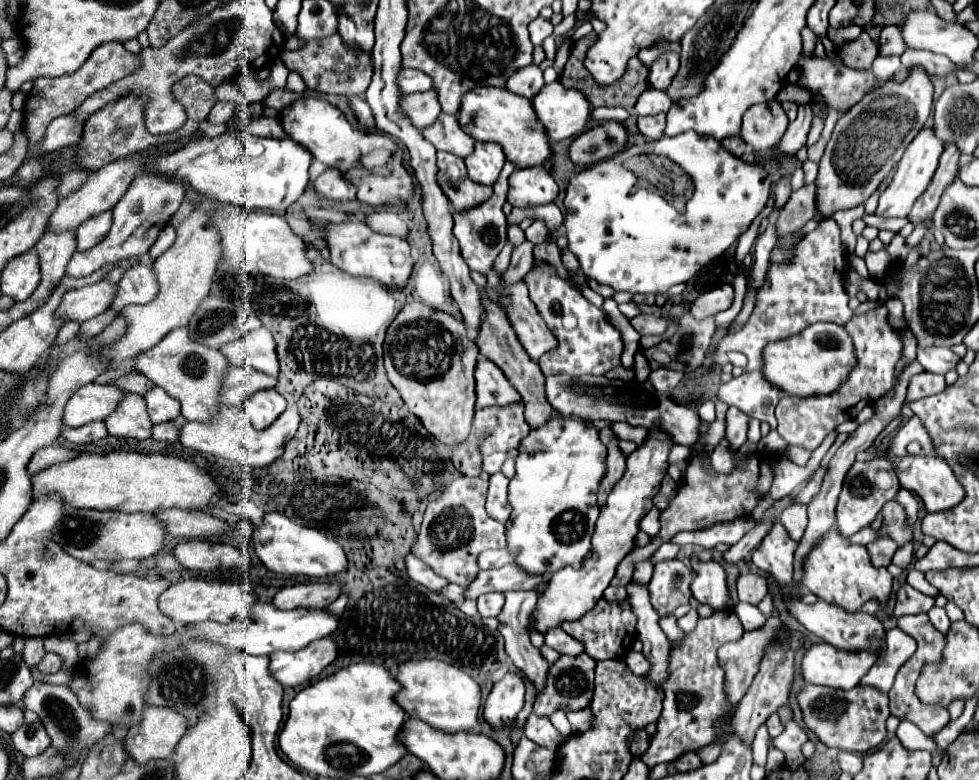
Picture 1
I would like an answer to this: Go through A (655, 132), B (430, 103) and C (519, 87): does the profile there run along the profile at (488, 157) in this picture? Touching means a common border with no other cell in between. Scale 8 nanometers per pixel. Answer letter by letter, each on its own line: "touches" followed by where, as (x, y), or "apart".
A: apart
B: apart
C: apart

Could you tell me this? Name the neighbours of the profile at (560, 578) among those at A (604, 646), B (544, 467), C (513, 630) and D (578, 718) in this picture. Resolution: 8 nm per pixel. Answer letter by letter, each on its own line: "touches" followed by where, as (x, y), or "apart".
A: touches (583, 614)
B: touches (591, 545)
C: touches (533, 610)
D: apart

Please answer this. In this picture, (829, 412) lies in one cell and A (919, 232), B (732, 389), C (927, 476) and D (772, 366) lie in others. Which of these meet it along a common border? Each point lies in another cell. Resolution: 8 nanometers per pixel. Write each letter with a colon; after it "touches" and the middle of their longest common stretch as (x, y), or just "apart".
A: apart
B: touches (774, 414)
C: apart
D: touches (844, 379)

